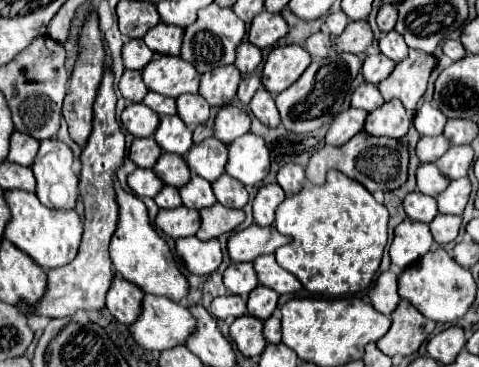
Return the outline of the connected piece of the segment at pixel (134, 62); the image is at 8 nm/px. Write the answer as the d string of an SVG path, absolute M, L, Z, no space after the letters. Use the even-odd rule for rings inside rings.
M131 39L123 45L123 63L125 69L141 71L153 59L153 51L147 49L143 39Z

